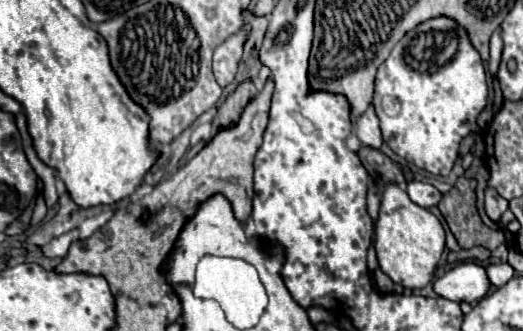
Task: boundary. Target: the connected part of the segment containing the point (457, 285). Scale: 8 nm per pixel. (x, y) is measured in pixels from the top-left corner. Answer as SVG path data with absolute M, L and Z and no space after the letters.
M462 262L434 280L434 292L454 302L478 302L490 290L486 270L476 262Z

